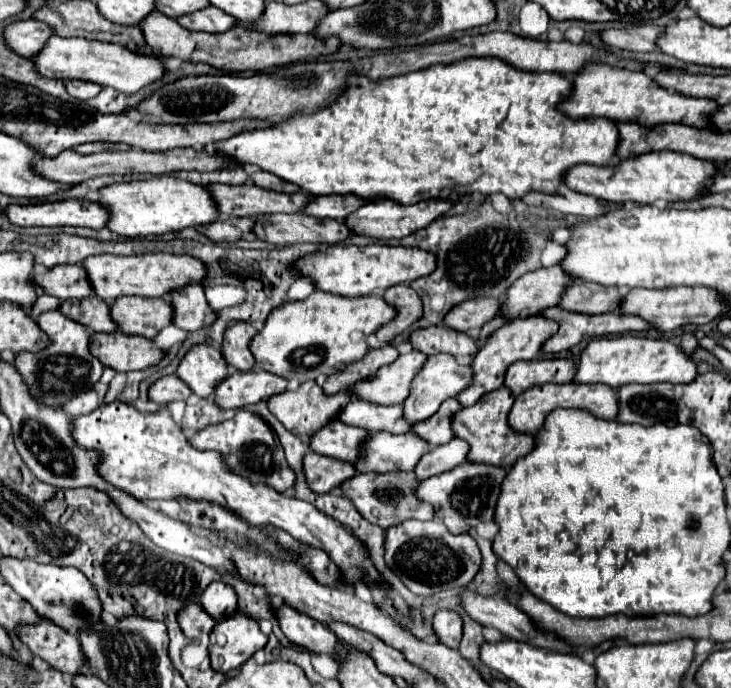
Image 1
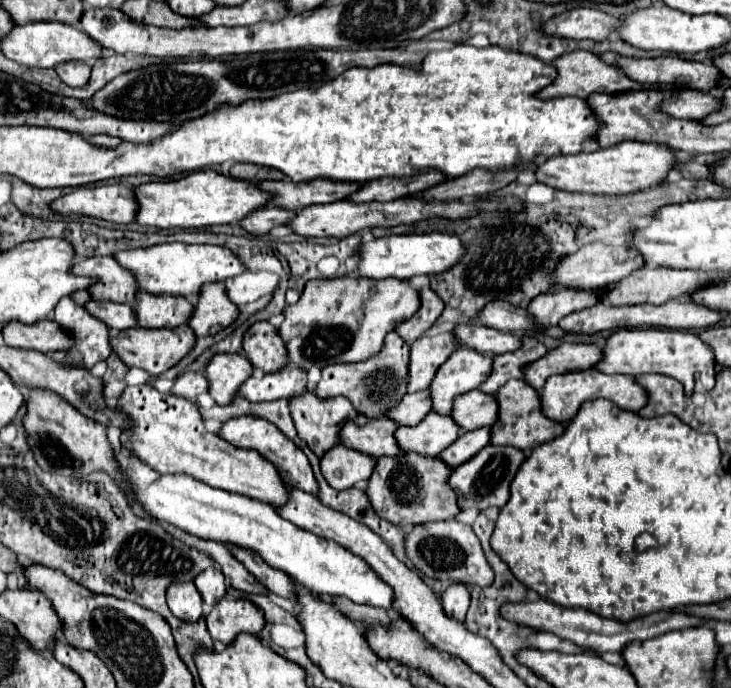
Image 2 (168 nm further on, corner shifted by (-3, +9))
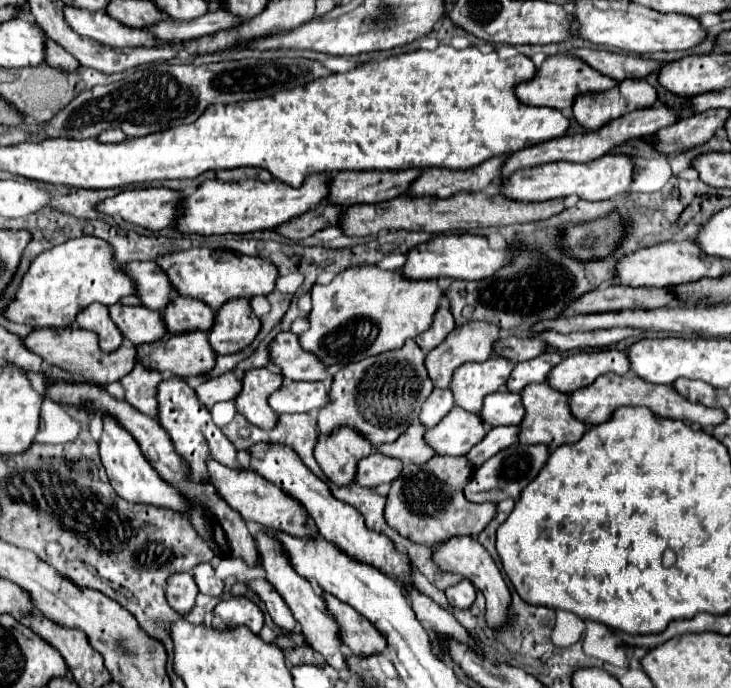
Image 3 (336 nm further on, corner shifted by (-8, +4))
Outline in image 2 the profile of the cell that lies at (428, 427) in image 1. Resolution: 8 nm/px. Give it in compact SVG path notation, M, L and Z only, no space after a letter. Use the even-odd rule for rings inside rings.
M470 391L454 399L454 409L450 413L454 421L460 425L460 429L474 431L478 427L492 425L498 417L498 403L494 395L482 393L482 391Z

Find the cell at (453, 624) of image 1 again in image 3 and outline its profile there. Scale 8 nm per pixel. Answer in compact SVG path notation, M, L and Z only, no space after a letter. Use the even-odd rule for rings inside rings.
M461 580L459 584L455 584L453 588L447 588L445 590L447 594L447 600L449 600L449 606L453 610L467 610L473 602L475 602L475 586L469 582L469 580Z

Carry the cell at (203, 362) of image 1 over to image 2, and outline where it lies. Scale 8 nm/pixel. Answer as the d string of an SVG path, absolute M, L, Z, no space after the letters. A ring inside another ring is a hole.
M240 353L214 355L206 367L210 379L210 395L218 405L230 405L240 391L240 385L252 375L252 363Z

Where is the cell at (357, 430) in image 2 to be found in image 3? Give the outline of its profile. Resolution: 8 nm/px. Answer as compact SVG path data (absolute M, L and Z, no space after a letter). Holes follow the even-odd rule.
M415 422L395 442L379 444L377 450L381 454L387 454L391 458L401 460L403 464L423 464L431 456L435 456L431 446L427 446L423 442L423 432L425 432L425 428L419 422Z

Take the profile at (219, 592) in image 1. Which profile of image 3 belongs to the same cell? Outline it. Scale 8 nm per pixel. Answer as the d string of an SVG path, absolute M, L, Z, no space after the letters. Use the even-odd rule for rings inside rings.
M211 564L195 566L193 576L195 576L195 582L197 582L201 594L207 594L207 596L221 596L225 584L223 584L221 578L215 576L215 570L211 568Z

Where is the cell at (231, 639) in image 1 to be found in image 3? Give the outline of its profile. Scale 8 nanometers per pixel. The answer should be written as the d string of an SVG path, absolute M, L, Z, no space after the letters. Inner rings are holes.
M231 598L219 602L213 610L213 628L231 630L237 626L247 626L251 632L259 634L263 628L263 612L247 598Z

